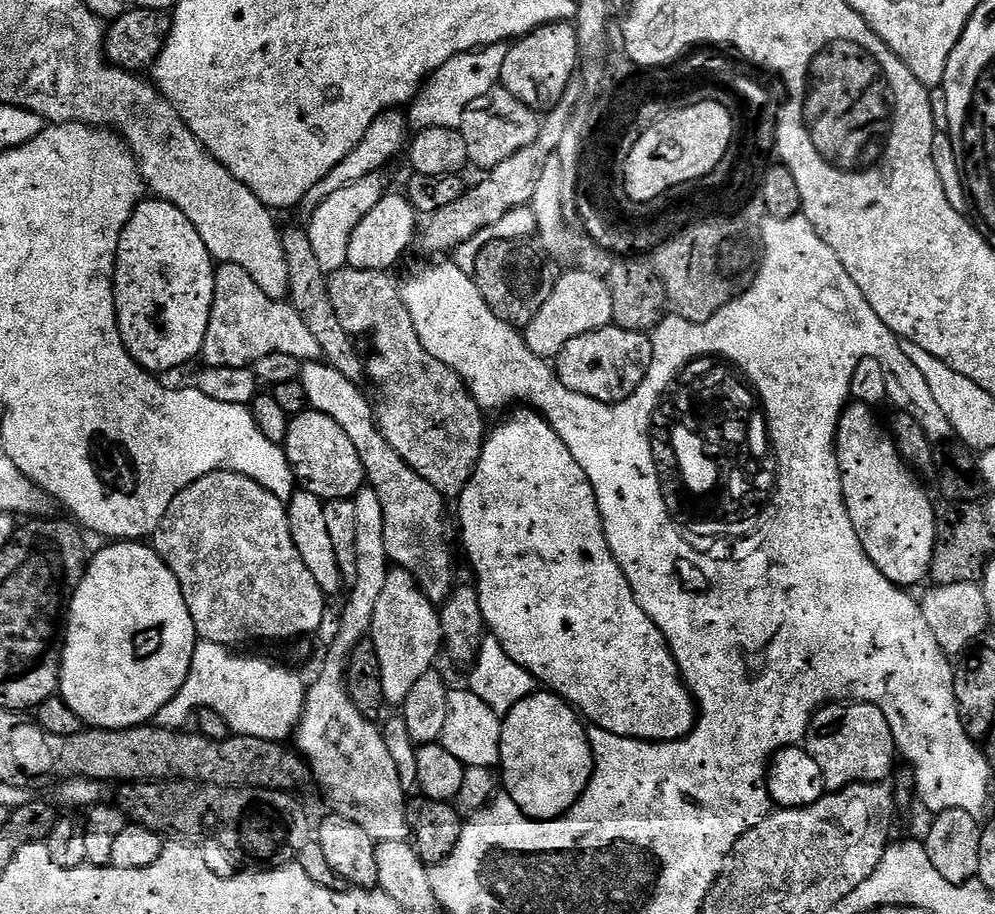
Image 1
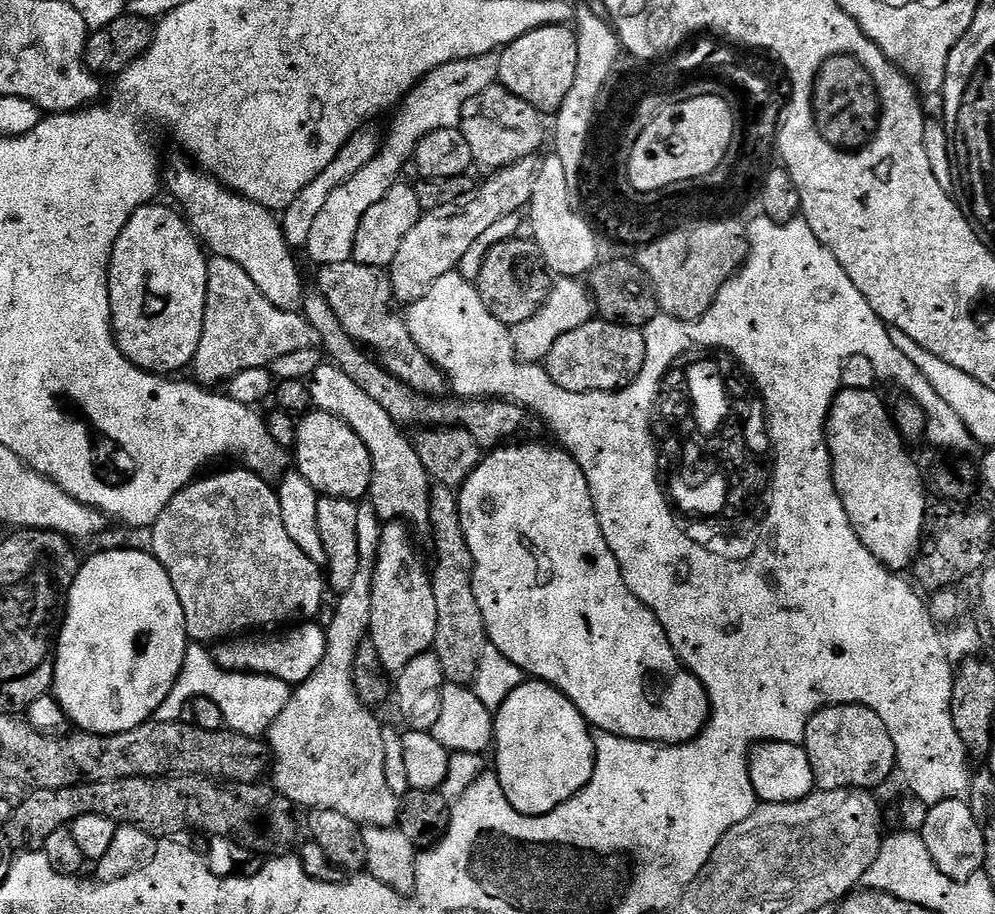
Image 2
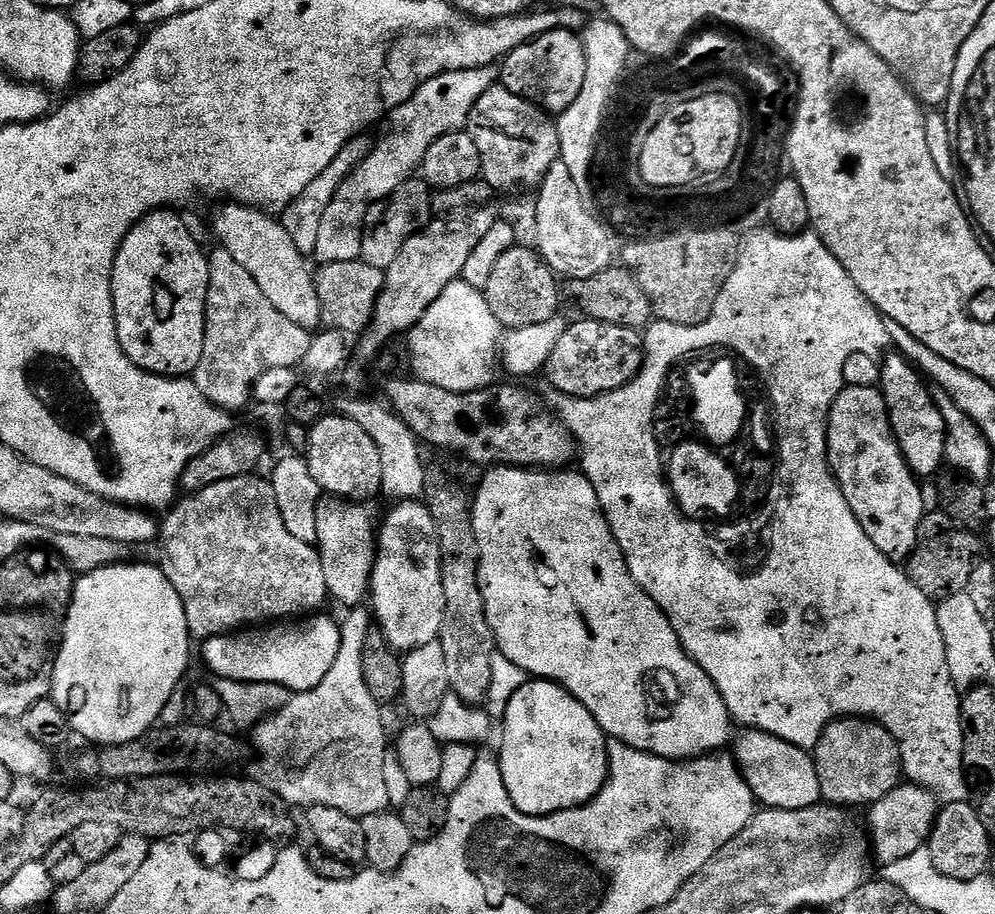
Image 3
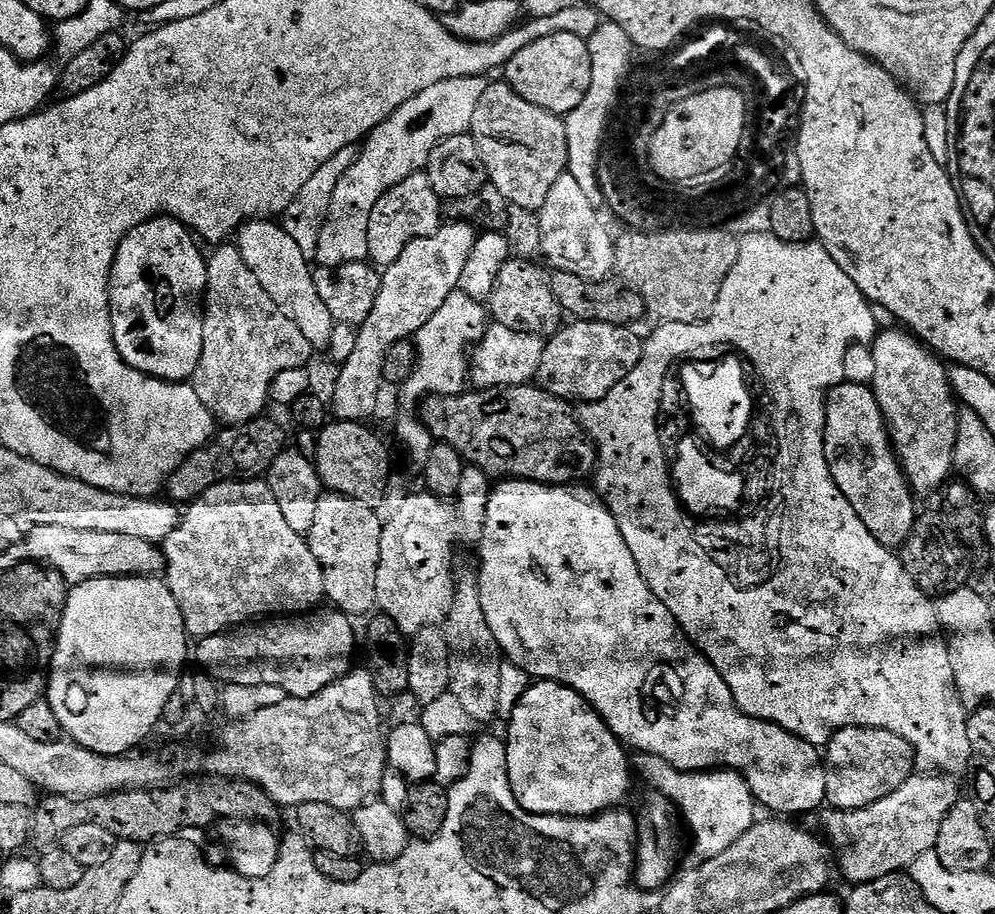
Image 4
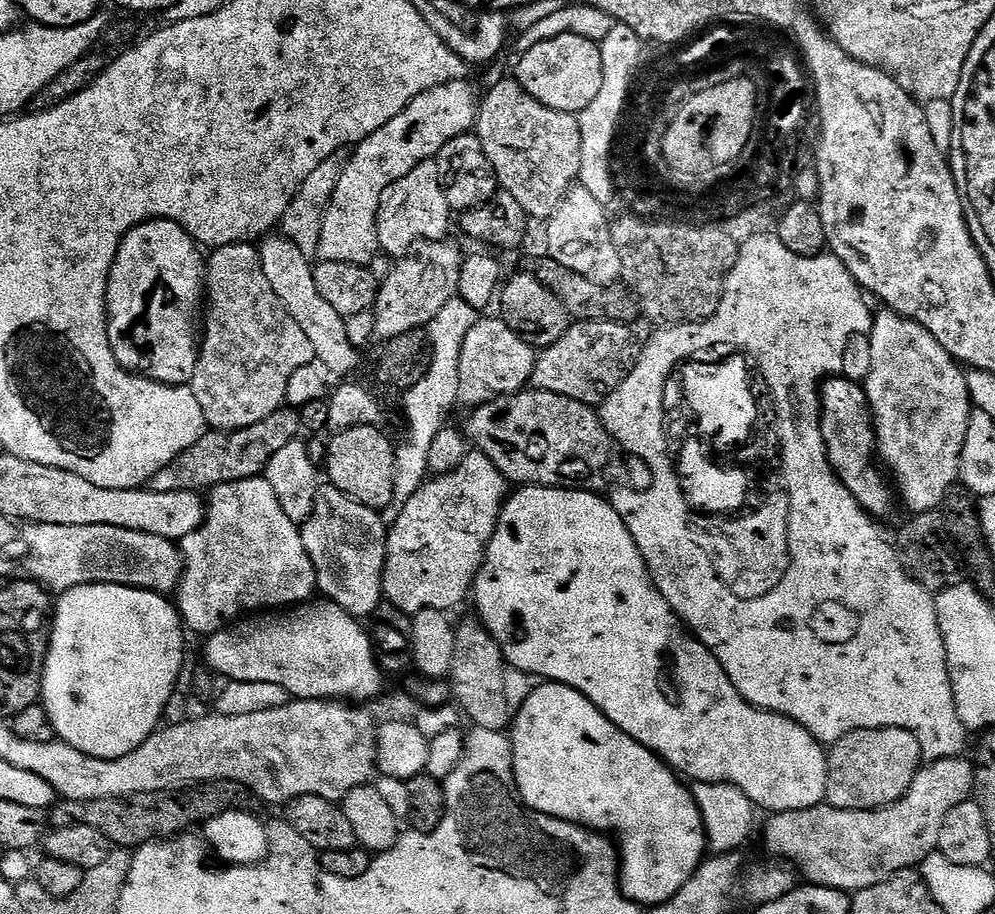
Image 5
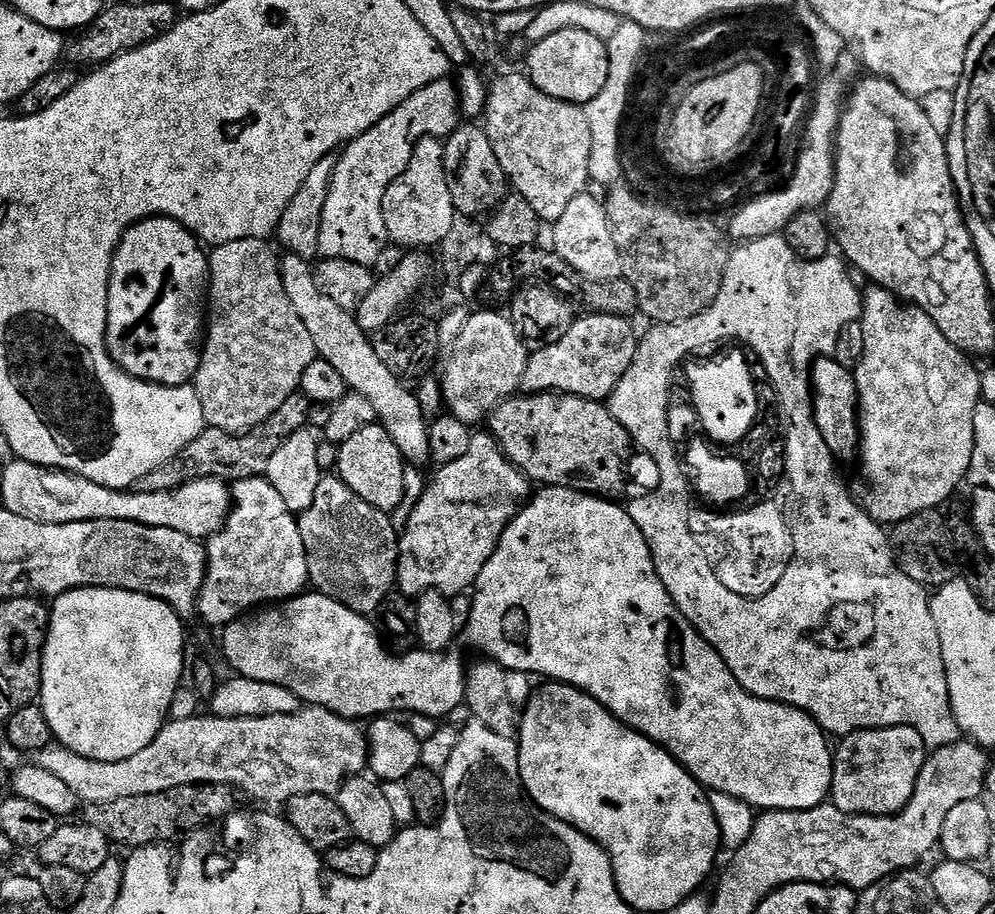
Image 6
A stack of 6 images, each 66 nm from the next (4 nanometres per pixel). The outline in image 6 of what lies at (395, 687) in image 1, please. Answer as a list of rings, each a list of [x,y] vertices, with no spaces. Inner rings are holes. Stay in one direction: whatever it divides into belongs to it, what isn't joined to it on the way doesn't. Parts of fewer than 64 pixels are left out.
[[[477,431],[475,435],[473,435],[470,446],[467,447],[466,454],[463,454],[462,458],[457,458],[454,462],[450,462],[449,464],[439,465],[435,470],[437,471],[436,477],[434,477],[433,480],[431,477],[430,483],[424,489],[422,498],[414,506],[414,510],[410,516],[410,522],[399,533],[400,557],[398,558],[398,566],[396,567],[396,583],[399,591],[403,593],[403,595],[413,598],[422,595],[423,592],[441,592],[444,596],[456,598],[459,592],[464,592],[467,588],[469,591],[469,589],[475,585],[478,574],[482,574],[482,566],[486,566],[486,562],[492,560],[494,550],[498,546],[498,542],[502,538],[506,526],[515,518],[517,512],[520,511],[522,505],[530,496],[530,491],[528,492],[528,487],[530,487],[528,477],[525,476],[520,469],[510,463],[508,455],[500,449],[500,443],[487,431],[480,433]]]

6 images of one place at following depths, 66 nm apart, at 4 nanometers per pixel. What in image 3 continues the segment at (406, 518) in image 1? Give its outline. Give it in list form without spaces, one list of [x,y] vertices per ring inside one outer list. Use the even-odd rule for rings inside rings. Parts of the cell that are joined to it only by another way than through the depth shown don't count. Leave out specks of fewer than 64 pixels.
[[[348,396],[345,400],[340,400],[336,404],[335,411],[339,415],[350,418],[374,438],[374,446],[378,446],[378,452],[382,454],[382,492],[389,496],[392,502],[401,500],[415,500],[424,495],[424,456],[420,453],[422,449],[421,441],[416,439],[416,435],[402,422],[402,418],[392,411],[387,403],[379,404],[376,400],[355,400]]]

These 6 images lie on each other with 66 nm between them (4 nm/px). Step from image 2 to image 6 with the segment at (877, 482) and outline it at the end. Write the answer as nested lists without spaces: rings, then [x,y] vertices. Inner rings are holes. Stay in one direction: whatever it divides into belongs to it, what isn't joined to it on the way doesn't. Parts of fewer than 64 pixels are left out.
[[[821,358],[812,365],[812,417],[822,434],[822,442],[830,446],[830,454],[837,461],[855,461],[860,450],[860,395],[853,369],[842,366],[834,358]]]

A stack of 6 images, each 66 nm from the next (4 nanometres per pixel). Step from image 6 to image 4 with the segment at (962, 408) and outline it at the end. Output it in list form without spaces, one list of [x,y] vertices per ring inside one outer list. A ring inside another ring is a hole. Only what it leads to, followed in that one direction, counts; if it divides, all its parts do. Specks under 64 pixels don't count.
[[[904,330],[881,331],[870,347],[874,354],[874,378],[870,387],[878,398],[878,406],[884,415],[888,436],[892,440],[892,447],[896,449],[896,456],[900,459],[904,477],[908,479],[908,485],[917,497],[923,498],[927,492],[939,493],[949,483],[948,475],[953,475],[954,472],[952,463],[961,410],[958,397],[952,391],[952,383],[948,381],[945,361]]]

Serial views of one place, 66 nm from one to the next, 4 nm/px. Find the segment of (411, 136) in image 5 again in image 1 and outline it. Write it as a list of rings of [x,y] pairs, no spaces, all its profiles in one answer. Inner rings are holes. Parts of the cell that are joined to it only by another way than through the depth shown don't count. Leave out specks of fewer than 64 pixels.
[[[501,42],[488,44],[485,48],[475,48],[472,52],[463,52],[449,62],[443,63],[438,71],[421,85],[407,109],[409,125],[420,131],[428,128],[459,129],[462,114],[466,114],[466,106],[474,102],[482,94],[490,94],[490,90],[500,84],[502,62],[506,62],[509,45]],[[412,108],[412,109],[411,109]],[[379,175],[367,176],[358,178],[358,182],[350,182],[350,186],[342,186],[342,190],[330,194],[330,198],[326,198],[326,202],[322,202],[322,206],[315,208],[307,217],[306,231],[310,247],[318,257],[318,266],[322,266],[326,274],[348,267],[346,250],[350,250],[350,234],[354,234],[358,222],[362,222],[362,218],[366,218],[366,214],[370,214],[370,210],[374,210],[374,206],[378,206],[386,194],[386,188],[380,179]]]

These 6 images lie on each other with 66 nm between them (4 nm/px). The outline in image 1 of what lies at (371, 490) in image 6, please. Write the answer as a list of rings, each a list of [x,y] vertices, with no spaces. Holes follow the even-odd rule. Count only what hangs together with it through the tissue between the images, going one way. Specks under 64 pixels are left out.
[[[305,410],[291,417],[282,447],[288,455],[288,465],[292,467],[297,485],[323,502],[351,500],[365,487],[362,458],[358,458],[354,442],[350,442],[346,430],[326,414]]]

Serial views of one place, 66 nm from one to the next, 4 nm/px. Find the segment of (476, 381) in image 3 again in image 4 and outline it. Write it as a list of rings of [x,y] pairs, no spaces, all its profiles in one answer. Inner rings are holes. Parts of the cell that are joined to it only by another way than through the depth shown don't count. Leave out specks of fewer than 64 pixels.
[[[457,290],[438,309],[438,314],[422,326],[414,337],[416,348],[416,365],[413,373],[402,385],[404,391],[404,412],[396,424],[396,436],[404,443],[408,451],[408,460],[416,467],[423,469],[431,454],[434,441],[428,433],[428,427],[420,421],[419,415],[413,414],[426,396],[459,396],[465,391],[466,381],[470,376],[470,346],[484,337],[484,330],[490,323],[489,313],[479,300],[470,298],[465,292]]]

